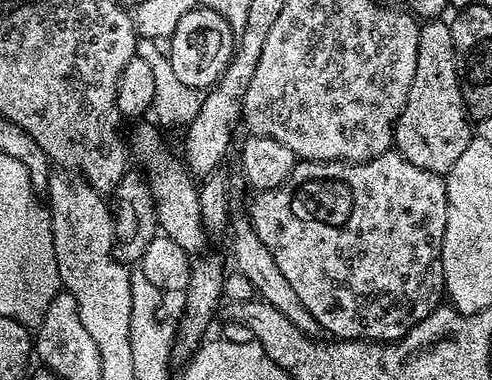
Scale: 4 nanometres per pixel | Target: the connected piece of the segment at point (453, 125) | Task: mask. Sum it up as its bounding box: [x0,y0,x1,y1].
[393,18,472,176]

